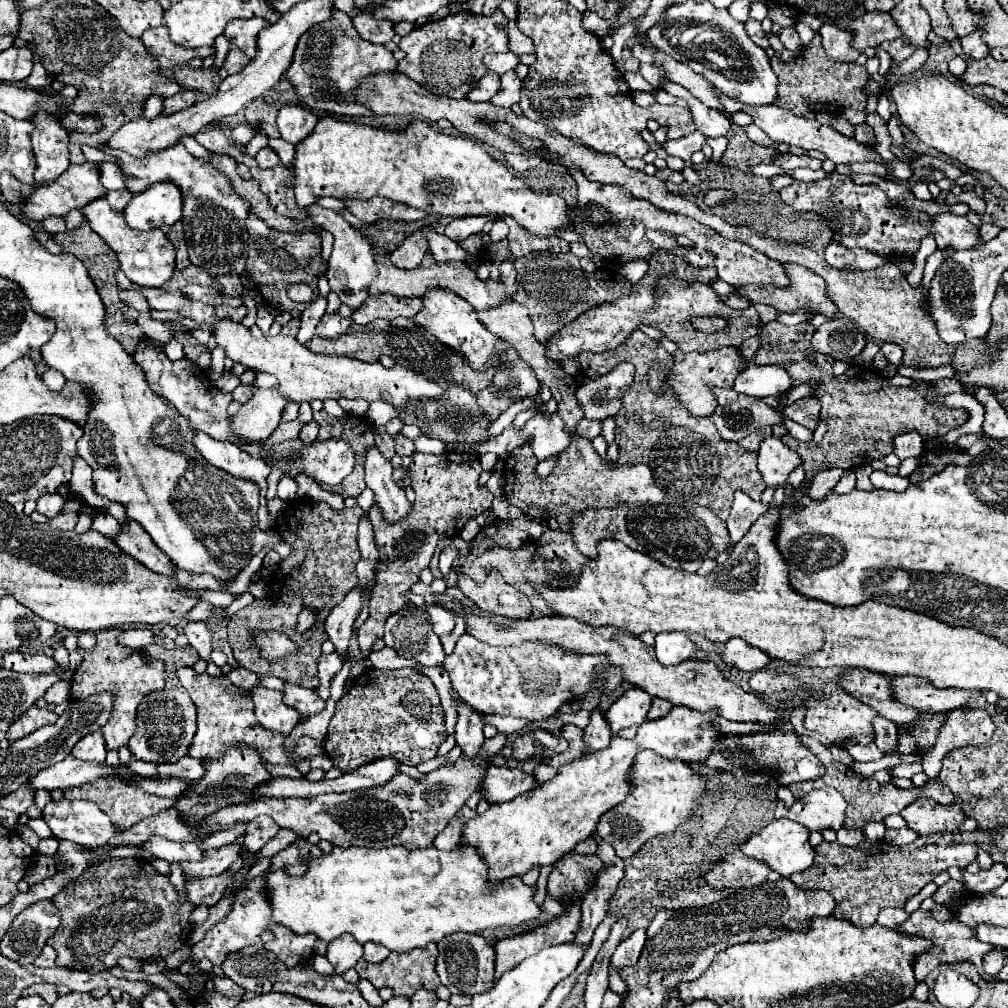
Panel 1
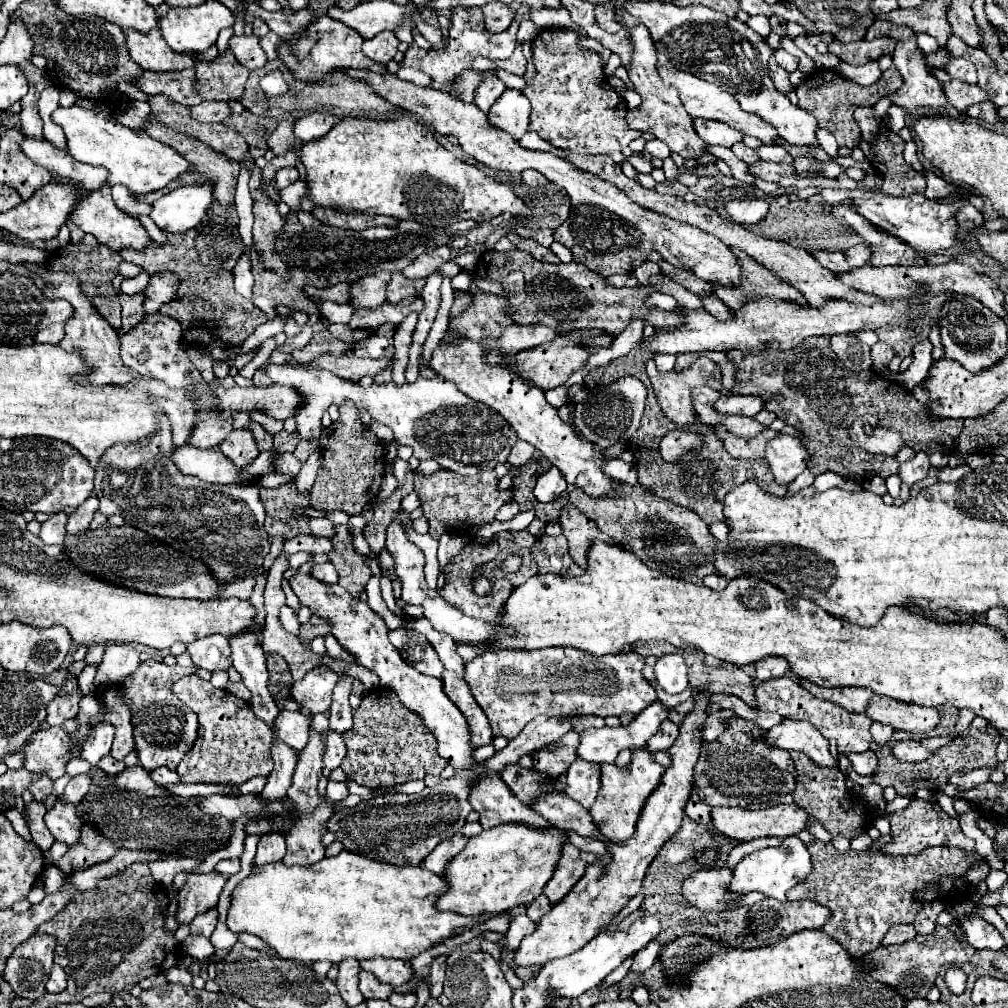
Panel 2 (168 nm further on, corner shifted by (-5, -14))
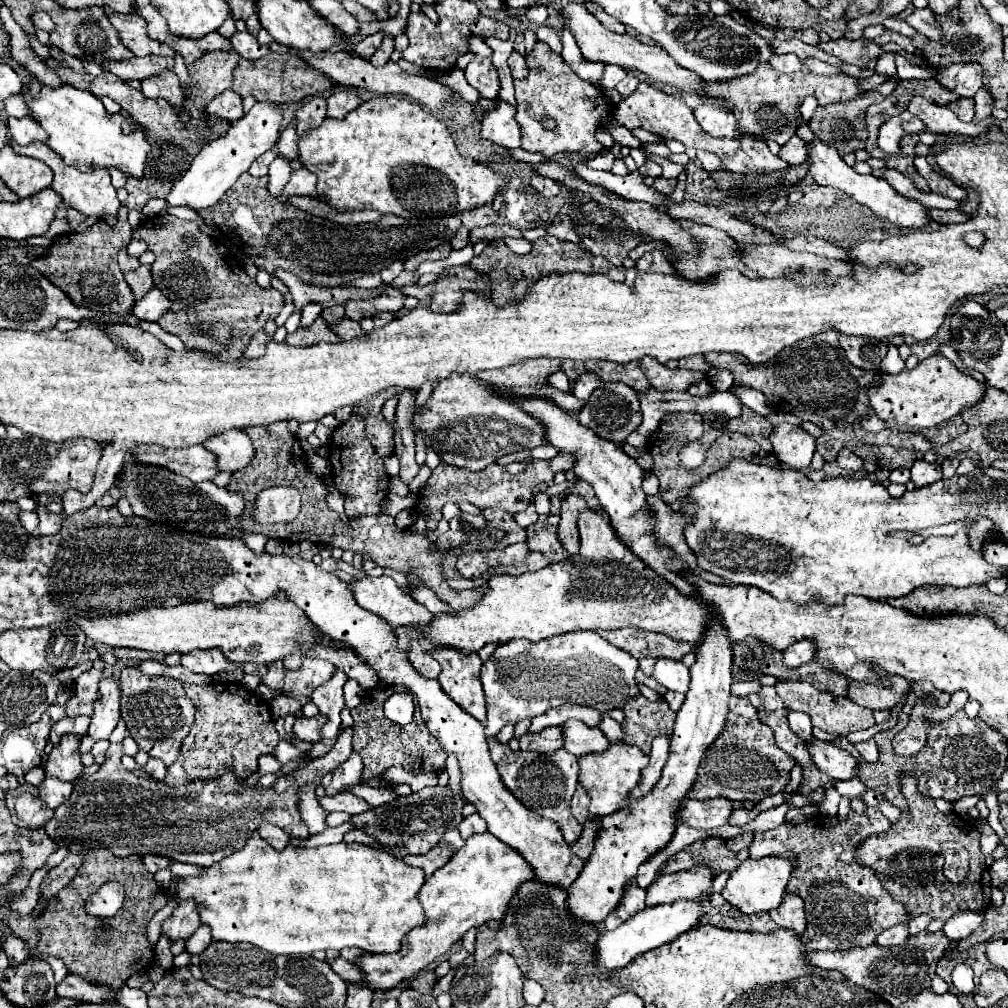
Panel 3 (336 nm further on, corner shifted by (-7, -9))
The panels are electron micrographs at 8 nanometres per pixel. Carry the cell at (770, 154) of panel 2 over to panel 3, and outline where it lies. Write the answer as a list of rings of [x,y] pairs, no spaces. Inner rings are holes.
[[[794,135],[786,145],[782,145],[778,157],[784,159],[784,161],[788,161],[788,163],[792,163],[792,165],[800,165],[800,163],[806,161],[806,155],[808,155],[806,143],[800,137]]]

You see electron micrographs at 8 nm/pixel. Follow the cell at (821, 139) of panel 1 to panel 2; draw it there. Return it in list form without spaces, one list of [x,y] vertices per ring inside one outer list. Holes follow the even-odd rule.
[[[660,56],[660,60],[658,60],[658,72],[660,72],[660,76],[662,76],[662,80],[664,80],[666,84],[674,84],[674,86],[678,88],[680,100],[682,100],[686,112],[688,112],[692,118],[708,118],[708,120],[724,122],[724,124],[728,124],[728,126],[732,126],[732,128],[738,128],[738,130],[740,130],[742,134],[746,134],[746,136],[754,136],[754,138],[762,140],[764,144],[776,144],[778,140],[782,140],[782,138],[778,136],[778,130],[776,130],[772,124],[768,124],[766,120],[760,120],[760,118],[754,116],[754,114],[742,112],[742,108],[738,106],[738,102],[734,100],[734,96],[730,96],[726,90],[718,88],[716,84],[710,84],[710,82],[706,82],[706,80],[702,80],[702,78],[696,78],[696,76],[688,74],[688,72],[676,70],[672,64],[666,62],[664,56]]]

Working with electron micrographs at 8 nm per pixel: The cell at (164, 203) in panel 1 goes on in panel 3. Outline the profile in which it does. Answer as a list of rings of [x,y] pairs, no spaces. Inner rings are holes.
[[[256,101],[256,105],[242,119],[232,123],[226,135],[208,141],[200,149],[186,175],[174,183],[170,195],[166,197],[166,203],[170,203],[172,207],[180,205],[190,209],[204,209],[216,205],[220,197],[236,183],[236,179],[250,169],[252,161],[276,145],[280,125],[282,107],[274,101]]]

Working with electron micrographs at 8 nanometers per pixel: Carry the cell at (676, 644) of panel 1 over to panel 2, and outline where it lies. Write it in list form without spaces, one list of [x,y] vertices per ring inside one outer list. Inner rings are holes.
[[[664,654],[654,666],[658,684],[668,694],[680,694],[688,686],[688,666],[680,654]]]

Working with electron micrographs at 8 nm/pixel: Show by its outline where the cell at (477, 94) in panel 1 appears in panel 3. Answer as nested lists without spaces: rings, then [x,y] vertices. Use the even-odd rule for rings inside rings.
[[[474,57],[468,67],[464,69],[466,73],[466,81],[480,91],[480,95],[484,99],[494,99],[500,93],[500,81],[498,81],[498,73],[496,67],[492,65],[490,57]]]

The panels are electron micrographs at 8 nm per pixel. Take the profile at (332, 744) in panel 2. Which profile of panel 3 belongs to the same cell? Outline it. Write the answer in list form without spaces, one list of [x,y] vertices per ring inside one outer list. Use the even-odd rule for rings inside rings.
[[[356,751],[348,757],[344,767],[338,767],[332,773],[332,783],[326,787],[326,795],[334,797],[338,793],[346,793],[354,785],[362,785],[362,759],[356,755]]]

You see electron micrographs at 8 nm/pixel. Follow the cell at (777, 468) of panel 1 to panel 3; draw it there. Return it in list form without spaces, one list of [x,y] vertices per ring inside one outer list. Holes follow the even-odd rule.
[[[780,423],[772,427],[770,441],[774,445],[776,457],[798,471],[808,469],[812,455],[816,451],[816,439],[806,433],[802,427],[794,427],[790,423]]]

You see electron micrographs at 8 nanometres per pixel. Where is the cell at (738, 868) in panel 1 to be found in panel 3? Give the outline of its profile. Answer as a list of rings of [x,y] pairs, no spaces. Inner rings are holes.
[[[692,867],[662,875],[646,889],[646,907],[674,903],[676,899],[700,899],[700,895],[710,889],[712,879],[714,875],[708,867]]]

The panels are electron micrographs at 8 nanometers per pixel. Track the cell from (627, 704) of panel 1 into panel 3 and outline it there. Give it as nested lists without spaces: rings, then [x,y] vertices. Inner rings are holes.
[[[570,719],[568,723],[564,723],[560,731],[564,737],[564,749],[576,757],[604,751],[604,747],[608,747],[608,739],[600,729],[586,727],[576,719]]]

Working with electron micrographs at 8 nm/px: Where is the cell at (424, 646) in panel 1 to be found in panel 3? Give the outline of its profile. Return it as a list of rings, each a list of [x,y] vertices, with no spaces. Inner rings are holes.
[[[414,649],[408,661],[426,679],[436,679],[440,675],[440,663],[436,663],[432,655],[424,655],[420,649]]]

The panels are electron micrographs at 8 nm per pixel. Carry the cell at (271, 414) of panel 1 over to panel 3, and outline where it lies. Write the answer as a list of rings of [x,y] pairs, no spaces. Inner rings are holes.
[[[232,429],[222,435],[214,435],[214,437],[206,439],[202,447],[208,449],[210,453],[214,453],[218,471],[228,471],[228,473],[244,469],[250,463],[250,459],[254,457],[252,441],[240,429]]]

